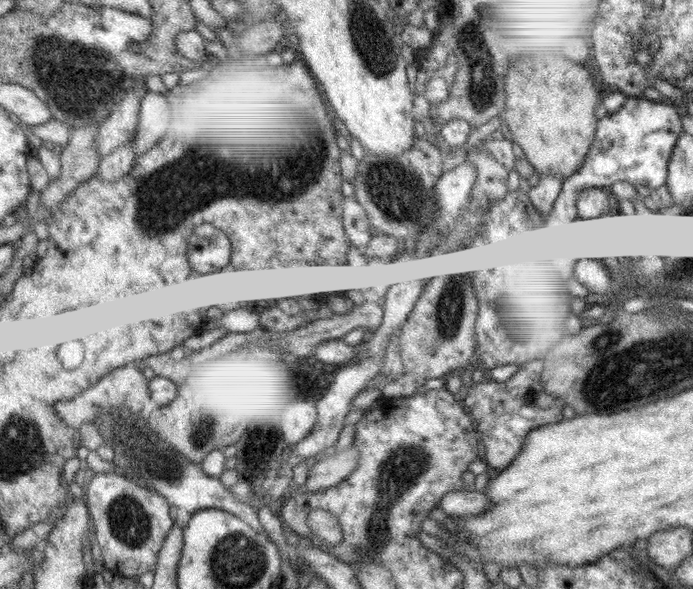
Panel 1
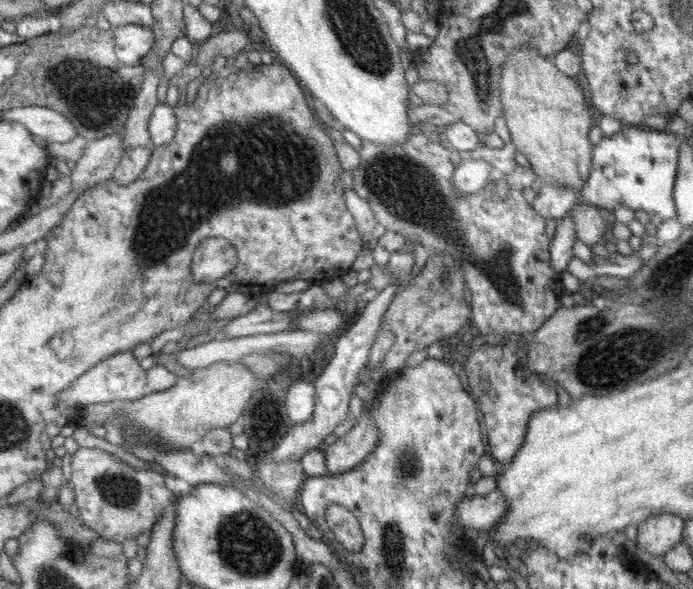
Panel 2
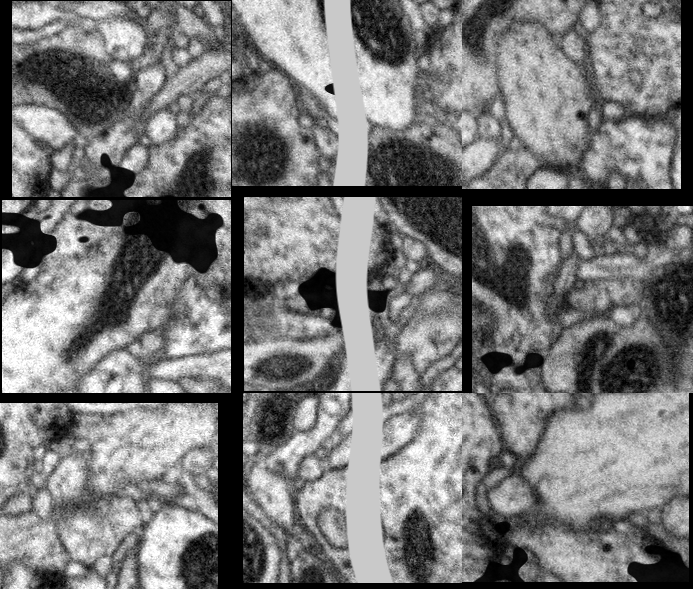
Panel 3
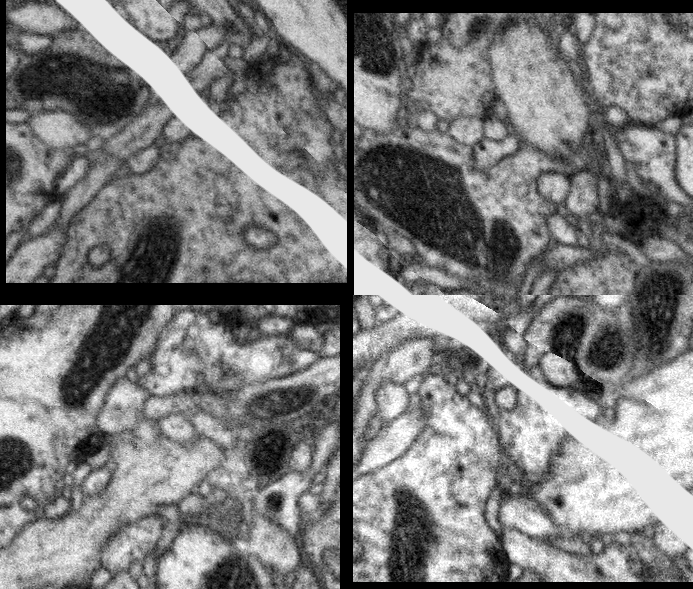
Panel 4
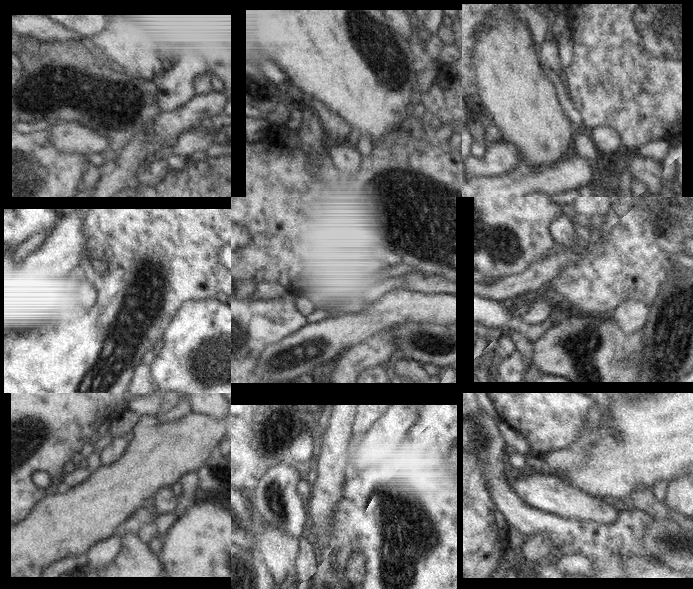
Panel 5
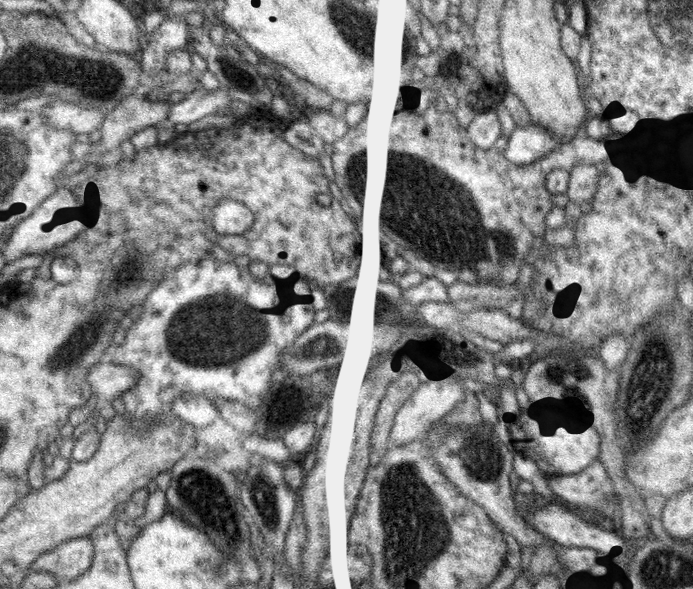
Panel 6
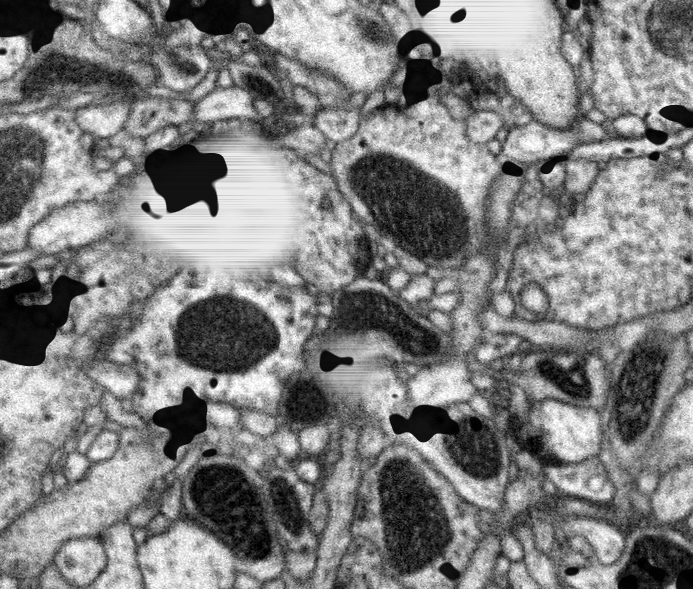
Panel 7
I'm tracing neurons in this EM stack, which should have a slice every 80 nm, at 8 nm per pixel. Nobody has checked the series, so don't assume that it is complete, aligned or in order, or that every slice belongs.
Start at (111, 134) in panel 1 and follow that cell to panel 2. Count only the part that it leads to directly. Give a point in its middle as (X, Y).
(135, 133)

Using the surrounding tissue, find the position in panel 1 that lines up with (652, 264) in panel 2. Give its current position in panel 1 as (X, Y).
(654, 277)

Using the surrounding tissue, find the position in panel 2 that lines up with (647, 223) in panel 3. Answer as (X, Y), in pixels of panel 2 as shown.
(637, 225)

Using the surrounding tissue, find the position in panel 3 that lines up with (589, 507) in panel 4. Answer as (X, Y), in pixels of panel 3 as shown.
(593, 485)

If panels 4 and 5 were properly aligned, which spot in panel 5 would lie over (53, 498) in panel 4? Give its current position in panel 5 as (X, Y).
(65, 473)

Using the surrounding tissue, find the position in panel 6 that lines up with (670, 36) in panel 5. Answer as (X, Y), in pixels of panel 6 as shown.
(685, 25)

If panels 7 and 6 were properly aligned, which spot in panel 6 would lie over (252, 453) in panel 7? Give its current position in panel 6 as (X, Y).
(236, 457)

